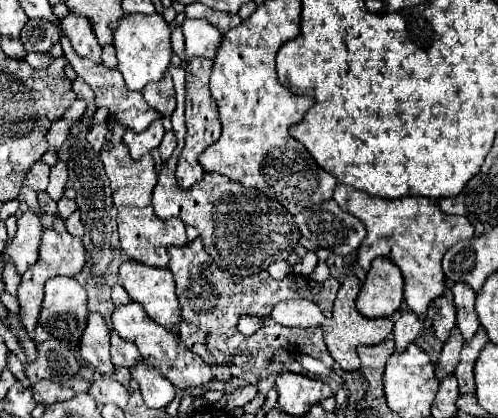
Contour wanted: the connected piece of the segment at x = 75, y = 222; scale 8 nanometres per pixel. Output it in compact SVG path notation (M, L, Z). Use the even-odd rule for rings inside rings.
M75 211L67 221L67 231L73 235L73 237L83 237L83 223L81 223L81 217L79 217L79 211Z

